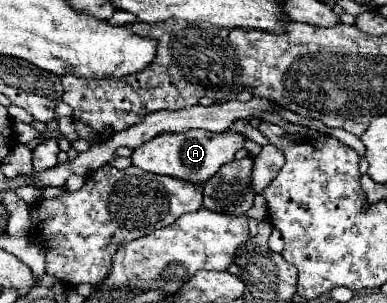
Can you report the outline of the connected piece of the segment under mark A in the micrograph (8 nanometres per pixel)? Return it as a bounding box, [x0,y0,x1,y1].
[131,130,245,184]

